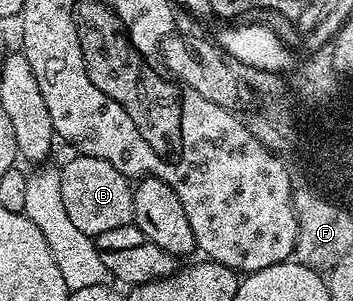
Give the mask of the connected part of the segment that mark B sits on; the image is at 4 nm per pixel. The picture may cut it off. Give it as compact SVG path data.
M80 153L74 156L66 167L60 168L63 205L74 225L94 237L107 233L107 229L130 226L133 222L134 184L126 175L119 173L111 161Z

